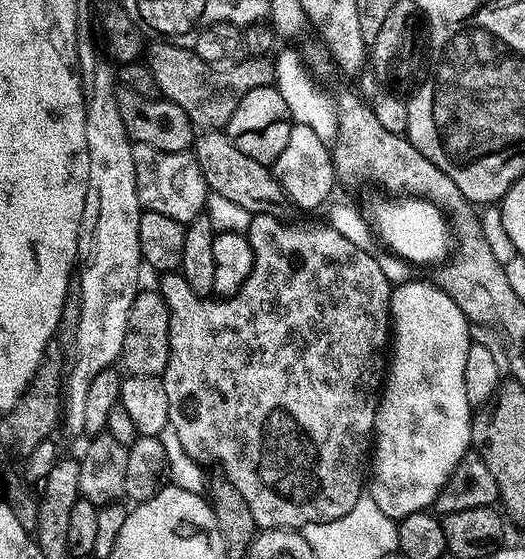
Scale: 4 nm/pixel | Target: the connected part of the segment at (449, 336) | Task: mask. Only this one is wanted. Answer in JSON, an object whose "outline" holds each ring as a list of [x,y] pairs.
{"outline":[[[412,280],[409,284],[396,284],[392,290],[392,307],[390,309],[390,363],[386,368],[386,379],[382,384],[382,395],[376,405],[376,427],[374,429],[374,463],[370,468],[370,493],[378,508],[390,519],[401,521],[404,517],[431,509],[436,503],[436,496],[442,486],[455,472],[460,461],[469,455],[472,443],[472,421],[474,419],[473,405],[466,398],[466,354],[474,343],[473,337],[468,337],[470,325],[468,320],[458,310],[458,306],[435,283],[427,284],[424,280]]]}

